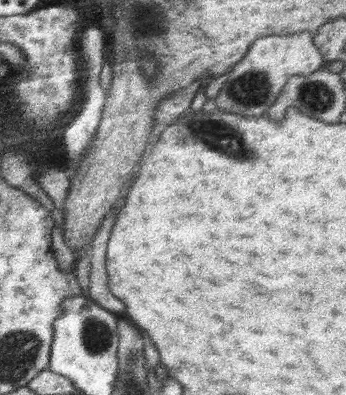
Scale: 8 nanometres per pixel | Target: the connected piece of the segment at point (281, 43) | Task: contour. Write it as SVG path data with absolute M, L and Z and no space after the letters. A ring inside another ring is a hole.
M308 31L294 33L294 35L268 35L268 37L256 39L246 52L246 55L238 63L235 63L235 66L231 69L230 77L215 98L216 107L228 113L262 116L276 101L288 78L293 75L310 75L324 65L326 65L326 61L314 45L312 33Z

